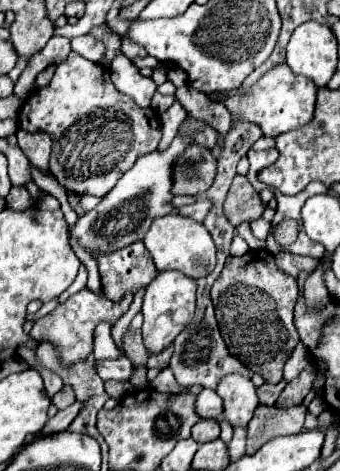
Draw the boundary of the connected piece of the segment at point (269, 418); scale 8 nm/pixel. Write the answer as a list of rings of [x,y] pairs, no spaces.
[[[260,404],[247,426],[246,454],[254,454],[274,436],[298,434],[304,426],[304,414],[302,404],[288,410]]]

